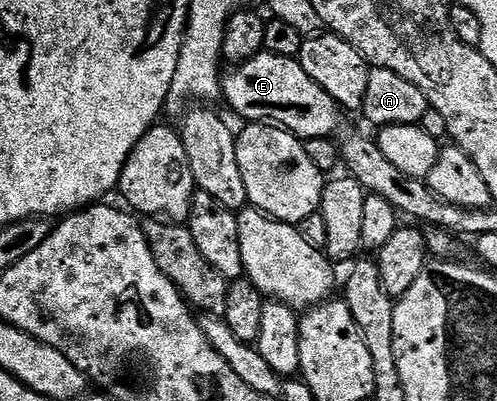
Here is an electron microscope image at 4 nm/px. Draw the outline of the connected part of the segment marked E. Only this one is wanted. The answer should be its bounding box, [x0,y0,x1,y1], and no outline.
[223,52,343,138]

